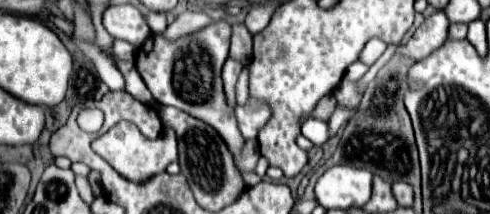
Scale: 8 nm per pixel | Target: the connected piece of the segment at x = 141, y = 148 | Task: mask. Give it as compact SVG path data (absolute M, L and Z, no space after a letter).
M120 121L116 123L110 131L106 131L104 135L100 135L94 143L92 149L104 157L122 177L130 179L130 181L146 181L156 173L162 173L168 163L178 159L178 149L176 149L176 133L172 129L164 129L162 135L154 141L146 139L138 127L130 121Z

